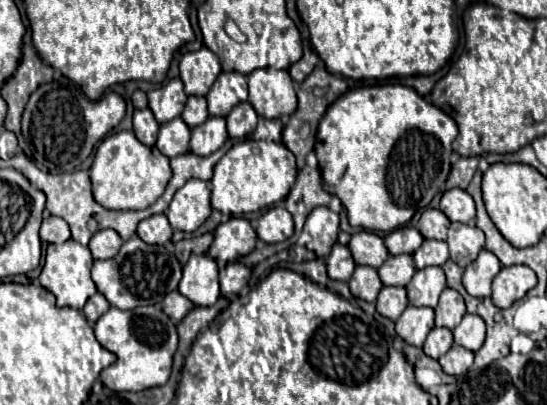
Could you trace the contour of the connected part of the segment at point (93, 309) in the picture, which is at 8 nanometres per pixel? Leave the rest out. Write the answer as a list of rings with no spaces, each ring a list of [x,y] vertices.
[[[95,293],[93,297],[89,297],[87,303],[85,303],[85,307],[83,307],[83,313],[85,313],[89,325],[95,325],[95,321],[97,321],[109,307],[111,307],[109,301],[107,301],[101,293]]]

